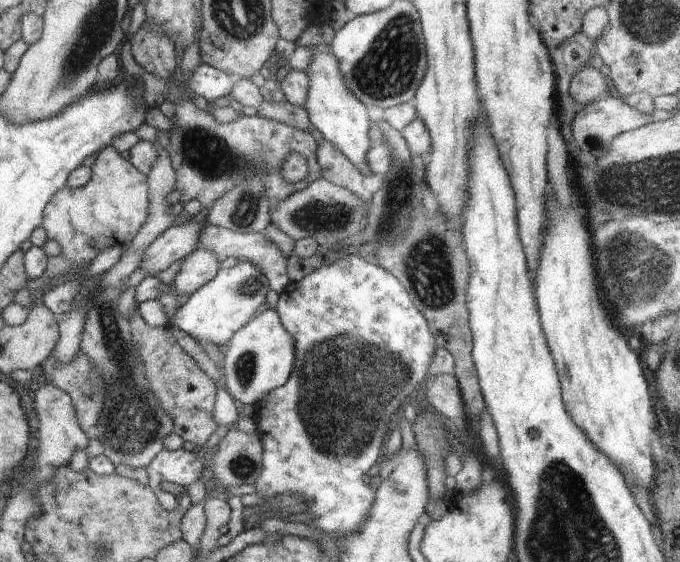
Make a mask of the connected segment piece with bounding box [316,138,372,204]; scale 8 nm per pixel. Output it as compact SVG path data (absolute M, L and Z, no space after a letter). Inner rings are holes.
M322 138L317 145L316 158L322 178L332 184L346 187L369 204L372 194L364 189L364 174L328 139Z

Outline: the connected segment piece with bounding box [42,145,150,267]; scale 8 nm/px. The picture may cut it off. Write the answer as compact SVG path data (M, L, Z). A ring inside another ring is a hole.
M114 146L99 150L91 170L91 180L86 185L78 189L66 186L55 194L44 210L42 226L48 239L61 244L61 253L71 263L85 267L104 248L133 240L147 224L150 210L147 175L120 157Z

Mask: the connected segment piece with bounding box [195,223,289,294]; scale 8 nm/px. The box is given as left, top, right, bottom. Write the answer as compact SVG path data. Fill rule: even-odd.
M204 223L199 230L199 237L197 238L195 250L196 249L208 249L213 251L220 266L222 265L222 262L228 262L228 258L232 258L232 256L236 256L240 261L254 263L268 279L269 288L274 290L274 292L278 292L278 294L280 294L289 283L288 273L286 272L287 256L285 256L273 243L268 241L262 232L237 233L216 225Z

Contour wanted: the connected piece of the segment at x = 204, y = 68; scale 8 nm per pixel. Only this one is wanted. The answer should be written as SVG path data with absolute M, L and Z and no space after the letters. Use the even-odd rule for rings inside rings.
M202 63L195 70L192 79L186 82L186 85L193 94L202 96L209 103L216 102L216 100L220 101L220 98L230 94L230 88L234 88L228 73L206 63Z

